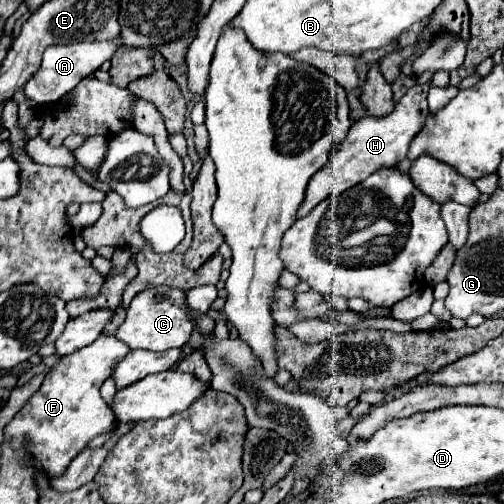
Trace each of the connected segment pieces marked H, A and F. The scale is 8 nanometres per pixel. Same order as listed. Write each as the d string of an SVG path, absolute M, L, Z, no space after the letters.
M418 83L408 89L402 99L396 103L396 107L390 115L386 115L382 119L362 117L360 121L356 121L356 125L352 125L352 129L348 131L348 137L344 141L340 141L340 145L336 149L332 149L326 165L312 175L312 181L308 181L308 189L304 193L304 205L300 205L300 217L296 217L296 219L306 217L326 197L336 197L336 195L344 193L346 189L358 185L360 181L370 177L374 171L378 171L382 167L394 167L396 163L400 163L408 153L408 145L410 145L412 137L416 137L416 133L422 129L422 125L426 121L428 89L430 89L430 85Z
M120 37L114 41L94 41L94 43L72 43L72 45L50 45L44 51L44 59L36 75L28 81L28 97L36 105L52 105L58 103L60 97L70 93L84 77L94 73L104 61L110 61L114 51L120 45Z
M100 335L92 345L84 347L84 349L78 349L76 353L72 353L68 357L62 357L46 373L46 379L44 379L42 387L24 403L24 407L4 427L4 437L10 441L10 447L12 449L26 449L34 459L40 461L40 465L42 465L42 469L46 471L48 477L62 475L66 471L66 467L70 465L70 461L86 447L86 443L92 437L104 435L104 433L108 433L112 429L112 425L114 425L114 413L110 411L110 407L100 397L100 387L112 375L114 367L118 365L118 361L124 359L124 355L128 351L130 351L128 345L124 345L116 337L112 337L112 335Z

